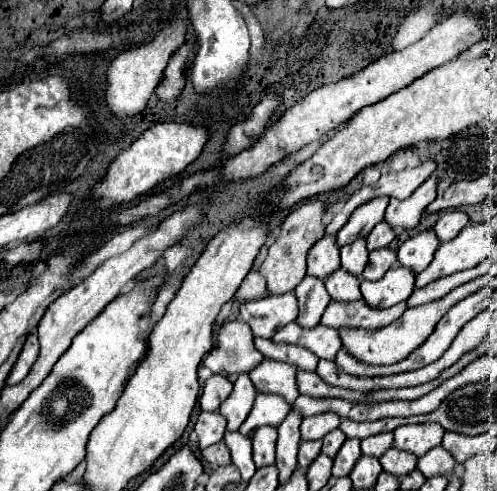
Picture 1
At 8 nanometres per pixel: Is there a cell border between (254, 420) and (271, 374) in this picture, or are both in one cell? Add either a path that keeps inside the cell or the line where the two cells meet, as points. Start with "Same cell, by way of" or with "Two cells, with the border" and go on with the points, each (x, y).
Two cells, with the border (257, 394), (271, 393), (272, 395), (279, 395), (280, 397), (283, 397), (292, 406)

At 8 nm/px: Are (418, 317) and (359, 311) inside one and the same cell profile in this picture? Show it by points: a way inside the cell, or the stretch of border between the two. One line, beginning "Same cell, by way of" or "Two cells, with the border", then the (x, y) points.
Two cells, with the border (339, 330), (363, 329), (369, 332), (377, 331), (386, 327), (386, 325), (391, 325), (398, 317), (404, 314), (407, 308)

